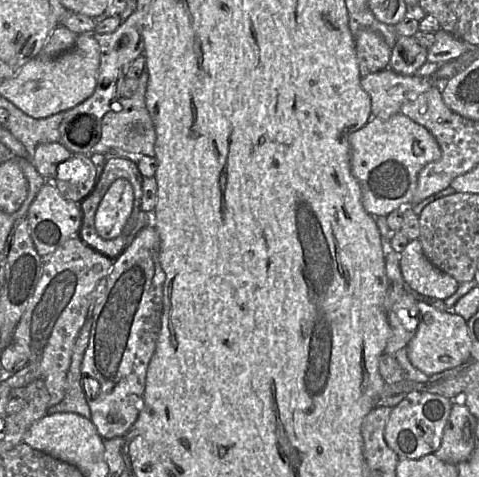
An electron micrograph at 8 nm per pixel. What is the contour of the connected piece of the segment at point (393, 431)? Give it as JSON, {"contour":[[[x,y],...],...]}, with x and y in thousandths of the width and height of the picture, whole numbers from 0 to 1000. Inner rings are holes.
{"contour":[[[860,820],[818,855],[804,891],[802,920],[833,964],[875,962],[914,941],[944,847],[944,836],[916,826]]]}

